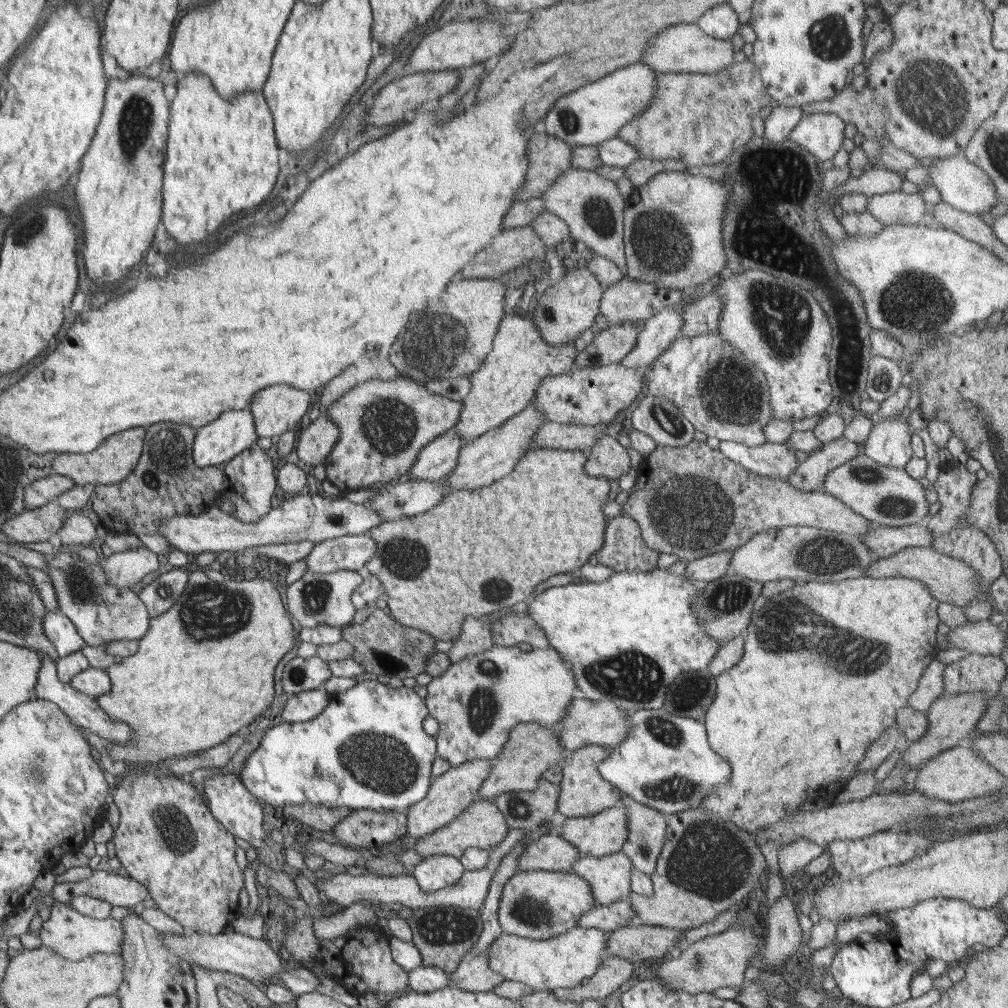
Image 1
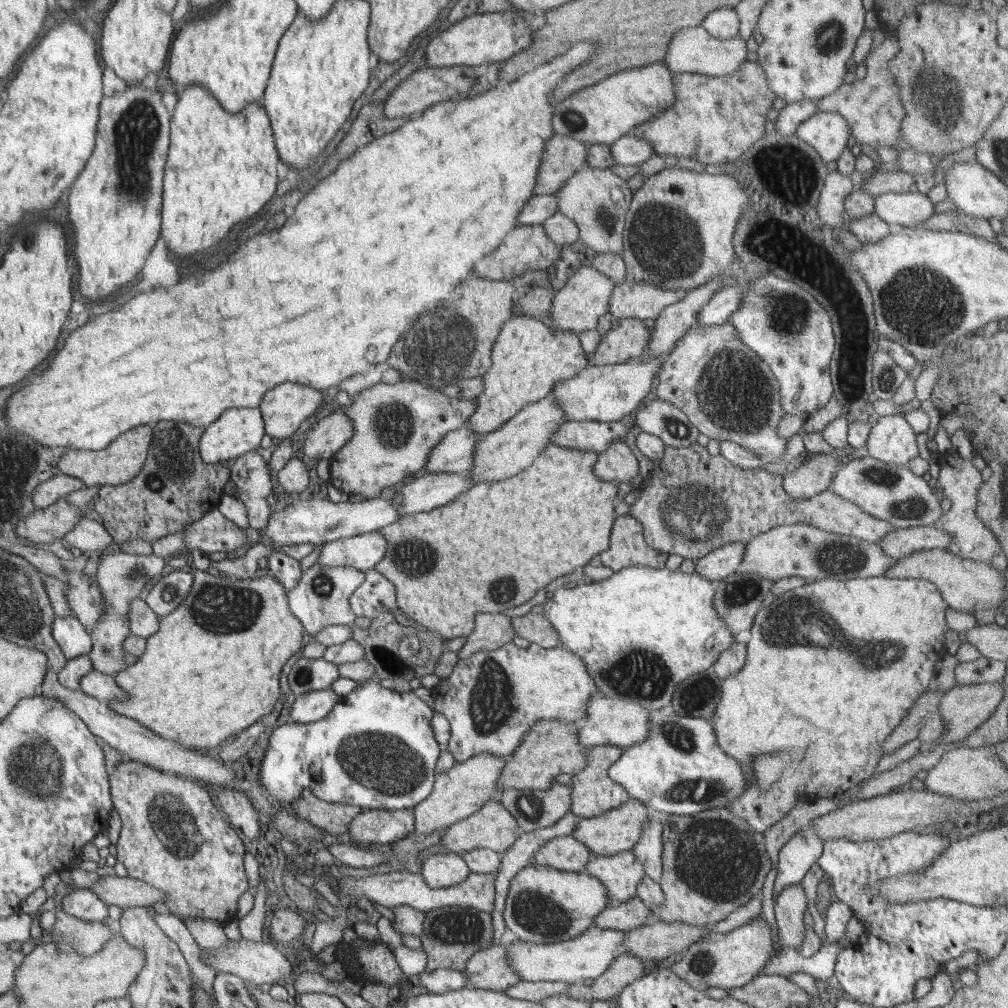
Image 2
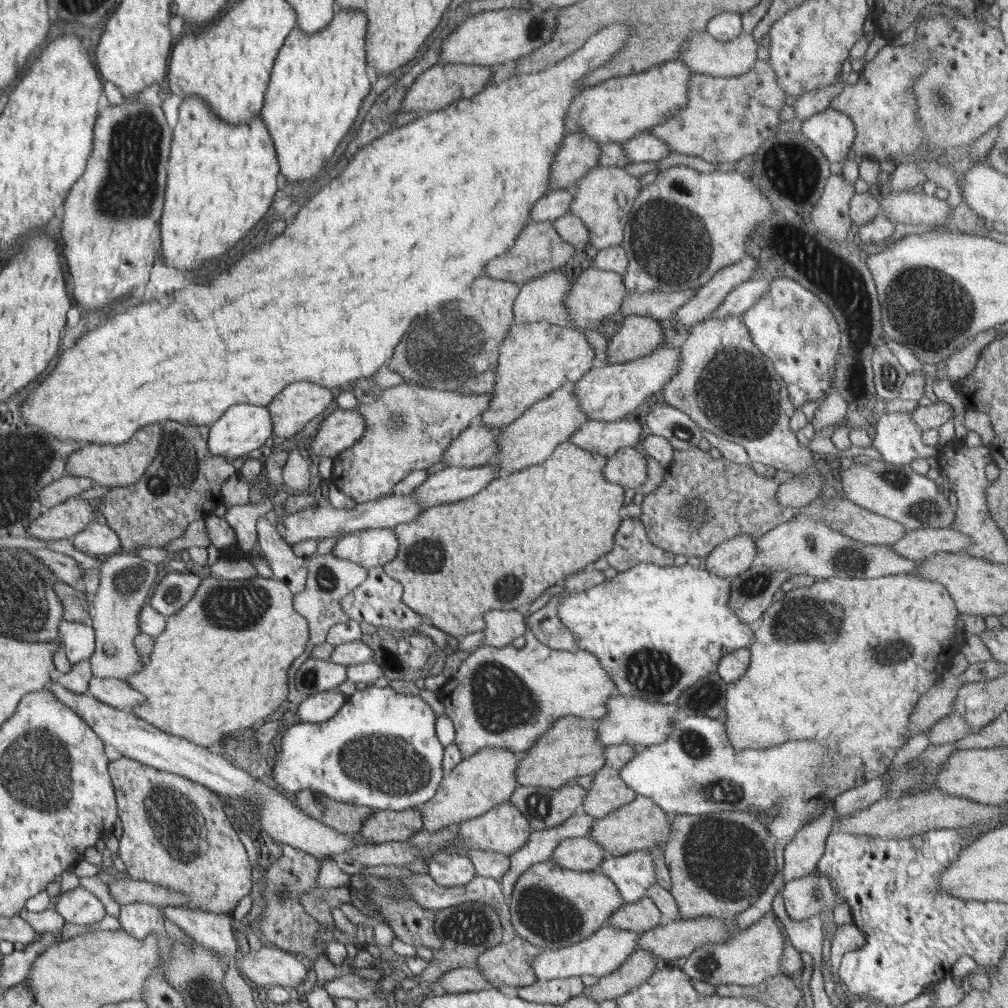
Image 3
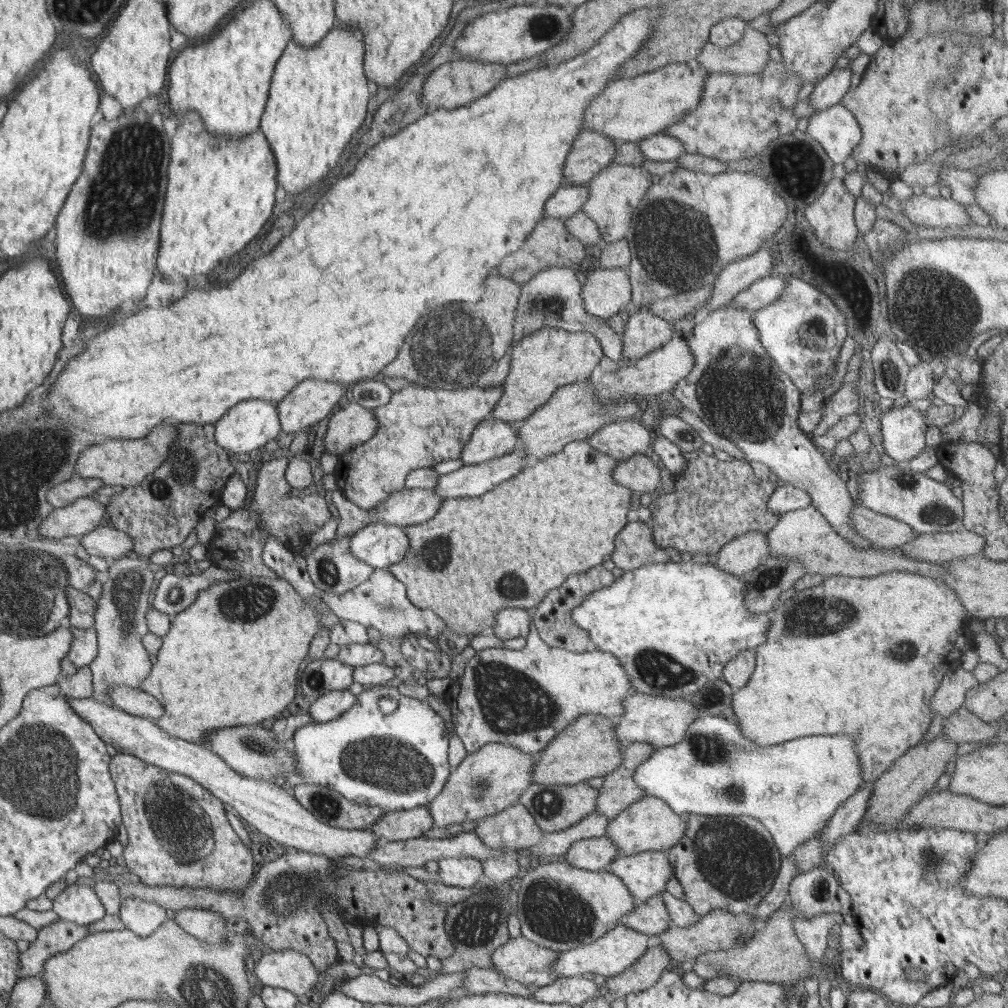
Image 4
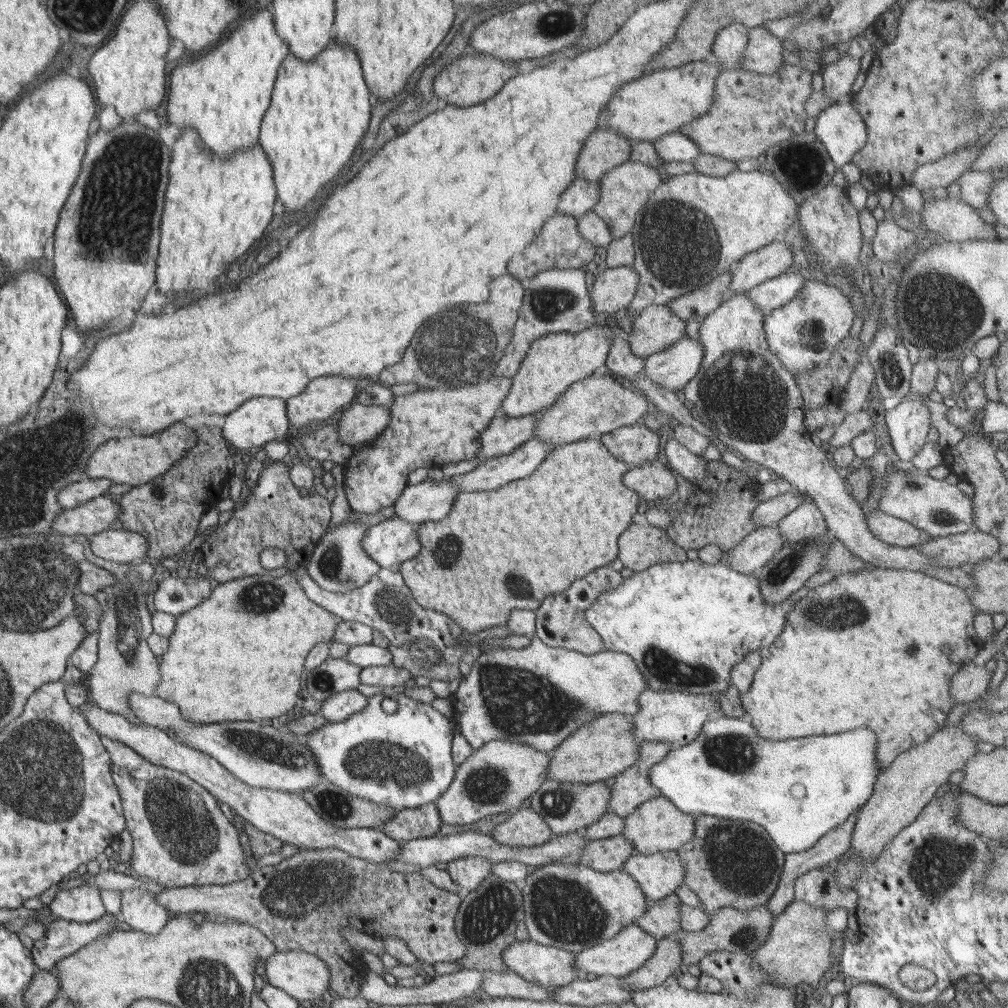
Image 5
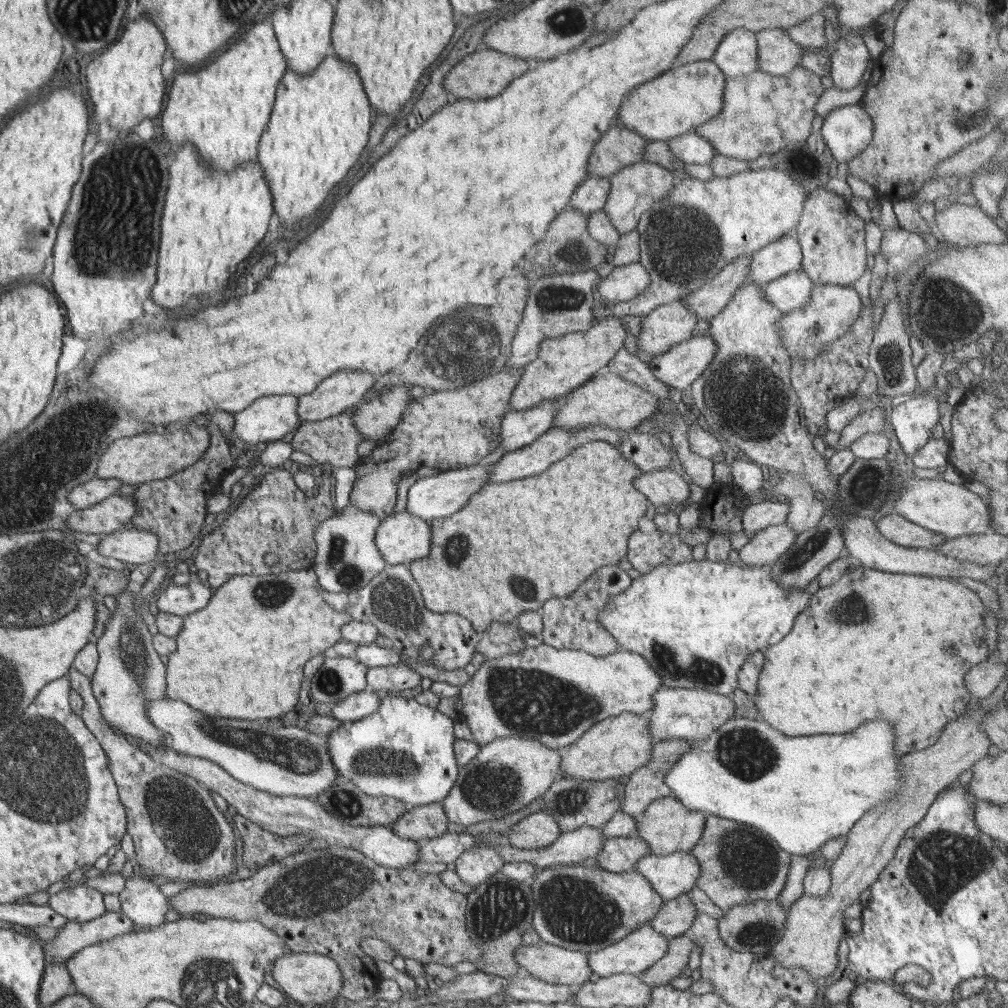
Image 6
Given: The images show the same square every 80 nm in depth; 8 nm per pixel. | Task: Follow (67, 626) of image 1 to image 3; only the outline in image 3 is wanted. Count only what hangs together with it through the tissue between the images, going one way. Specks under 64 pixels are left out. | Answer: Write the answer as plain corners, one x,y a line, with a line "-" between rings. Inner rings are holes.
60,622
60,640
73,664
89,660
95,651
95,632
91,623

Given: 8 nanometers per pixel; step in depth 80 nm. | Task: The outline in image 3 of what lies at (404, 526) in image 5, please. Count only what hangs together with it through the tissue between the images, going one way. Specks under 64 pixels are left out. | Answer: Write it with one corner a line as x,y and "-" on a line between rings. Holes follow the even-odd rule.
364,529
342,537
330,553
370,570
396,559
399,546
399,538
392,529

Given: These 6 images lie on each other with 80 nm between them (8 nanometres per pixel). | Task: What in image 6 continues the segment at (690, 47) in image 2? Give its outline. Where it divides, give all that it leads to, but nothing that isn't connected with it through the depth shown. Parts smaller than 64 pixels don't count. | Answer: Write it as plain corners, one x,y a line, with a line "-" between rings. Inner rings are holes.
782,28
756,32
759,54
759,68
768,75
790,74
802,66
803,48

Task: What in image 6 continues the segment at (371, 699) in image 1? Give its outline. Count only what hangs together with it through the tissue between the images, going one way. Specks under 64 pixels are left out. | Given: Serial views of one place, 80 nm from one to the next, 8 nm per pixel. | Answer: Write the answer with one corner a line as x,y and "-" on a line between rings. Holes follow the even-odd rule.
391,693
386,698
380,699
380,707
378,711
372,715
368,715
356,722
342,723
342,726
337,731
332,731
327,738
327,749
333,759
334,766
339,772
338,783
354,783
364,793
372,795
373,797
389,797
394,799
398,804
404,803
407,807
415,807
418,805
429,805
442,801
445,797
450,795
453,786
456,784
456,776
458,776
458,766
456,766
456,752
452,752
452,744
454,740
454,724
452,718
448,715
442,714
441,711
418,703
412,698
402,698
402,696

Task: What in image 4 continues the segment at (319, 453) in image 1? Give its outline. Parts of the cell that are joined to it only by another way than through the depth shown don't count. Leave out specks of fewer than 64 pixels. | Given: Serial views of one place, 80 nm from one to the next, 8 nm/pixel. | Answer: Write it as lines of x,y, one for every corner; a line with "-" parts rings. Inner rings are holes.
349,402
330,416
324,452
339,455
370,440
379,427
375,410

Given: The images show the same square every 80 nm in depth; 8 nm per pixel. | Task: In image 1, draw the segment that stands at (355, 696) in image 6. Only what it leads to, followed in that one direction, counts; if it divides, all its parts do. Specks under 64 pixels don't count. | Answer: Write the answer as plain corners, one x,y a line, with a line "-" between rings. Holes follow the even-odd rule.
324,686
320,689
303,691
289,696
281,716
286,723
312,720
328,707
331,696

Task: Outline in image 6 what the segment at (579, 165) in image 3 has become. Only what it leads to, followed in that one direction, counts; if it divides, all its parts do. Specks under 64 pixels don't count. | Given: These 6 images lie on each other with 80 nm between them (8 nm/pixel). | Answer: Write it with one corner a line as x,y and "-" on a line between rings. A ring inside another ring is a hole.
624,126
609,128
592,149
587,168
589,176
610,177
622,168
642,161
648,142

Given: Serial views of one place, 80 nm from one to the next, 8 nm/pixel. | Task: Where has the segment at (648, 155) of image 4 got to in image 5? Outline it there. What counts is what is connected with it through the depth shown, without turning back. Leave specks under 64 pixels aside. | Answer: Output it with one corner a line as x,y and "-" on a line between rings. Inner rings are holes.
677,131
657,138
652,144
654,144
656,154
665,162
692,163
700,156
701,152
698,144
694,144
690,139

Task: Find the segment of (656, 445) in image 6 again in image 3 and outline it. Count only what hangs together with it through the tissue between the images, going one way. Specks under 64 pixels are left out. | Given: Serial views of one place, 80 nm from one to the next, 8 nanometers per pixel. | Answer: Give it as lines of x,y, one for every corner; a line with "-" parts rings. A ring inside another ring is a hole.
634,417
615,421
589,420
568,441
604,456
614,456
621,448
640,446
646,429

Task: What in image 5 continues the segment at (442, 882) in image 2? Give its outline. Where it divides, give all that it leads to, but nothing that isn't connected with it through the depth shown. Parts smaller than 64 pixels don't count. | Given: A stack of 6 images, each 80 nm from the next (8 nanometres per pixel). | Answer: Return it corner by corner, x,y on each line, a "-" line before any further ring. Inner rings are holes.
483,855
457,858
448,862
446,871
464,893
473,891
491,873
493,863

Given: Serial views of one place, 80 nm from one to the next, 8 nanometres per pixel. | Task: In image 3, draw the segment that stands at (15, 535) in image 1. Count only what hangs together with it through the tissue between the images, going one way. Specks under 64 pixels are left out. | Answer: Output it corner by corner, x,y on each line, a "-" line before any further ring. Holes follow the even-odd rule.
70,497
62,504
43,509
41,516
27,526
27,532
39,539
53,542
72,538
95,521
94,509
82,497

